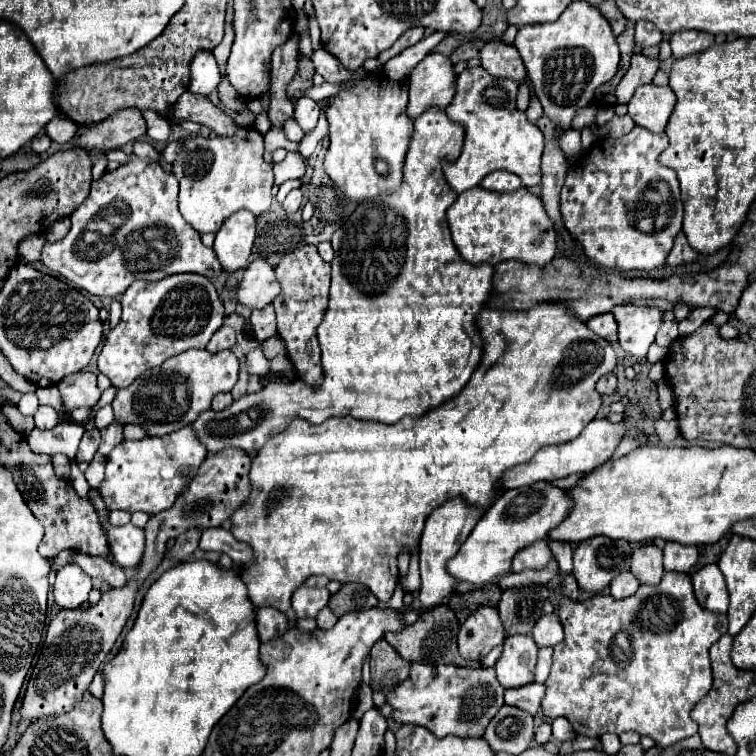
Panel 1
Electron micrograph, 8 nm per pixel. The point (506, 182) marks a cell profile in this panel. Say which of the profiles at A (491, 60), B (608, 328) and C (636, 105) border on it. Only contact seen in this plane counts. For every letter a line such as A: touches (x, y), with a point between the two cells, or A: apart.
A: apart
B: apart
C: apart

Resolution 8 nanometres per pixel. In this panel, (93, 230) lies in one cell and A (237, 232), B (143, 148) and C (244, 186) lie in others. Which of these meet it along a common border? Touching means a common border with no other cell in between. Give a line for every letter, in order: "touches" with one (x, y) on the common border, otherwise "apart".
A: touches (217, 258)
B: touches (145, 158)
C: touches (179, 208)

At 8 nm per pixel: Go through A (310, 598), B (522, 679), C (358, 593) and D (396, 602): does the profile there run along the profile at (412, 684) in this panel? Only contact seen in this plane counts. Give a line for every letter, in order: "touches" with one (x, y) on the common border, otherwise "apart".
A: apart
B: touches (497, 678)
C: apart
D: apart

